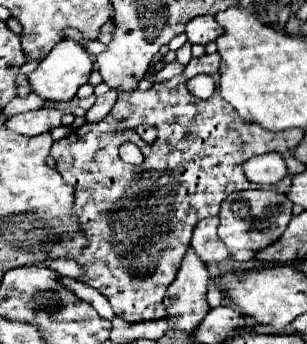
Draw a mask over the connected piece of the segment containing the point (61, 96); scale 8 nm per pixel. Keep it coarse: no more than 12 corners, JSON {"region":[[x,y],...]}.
{"region":[[63,39],[27,75],[43,101],[71,101],[93,59]]}

